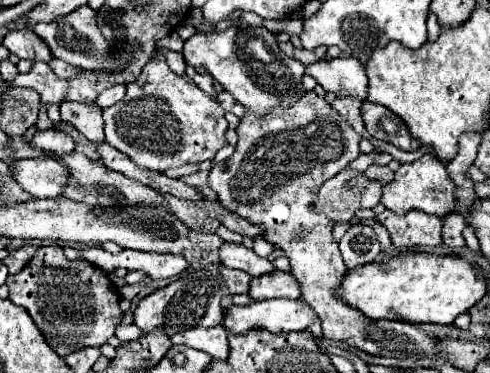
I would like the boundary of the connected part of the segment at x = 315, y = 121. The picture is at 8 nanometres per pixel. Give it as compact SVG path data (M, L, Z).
M309 91L291 111L273 111L267 119L245 111L237 135L239 143L235 153L211 169L209 187L217 193L225 209L267 229L265 239L289 257L291 275L301 287L303 301L309 303L321 319L323 335L375 357L399 357L405 353L421 357L441 355L443 349L437 345L435 335L411 323L375 323L333 295L347 267L331 235L335 223L325 219L325 215L315 215L315 211L311 211L311 199L315 199L315 191L319 191L327 179L343 171L359 155L361 137L347 119L339 117L323 97Z

